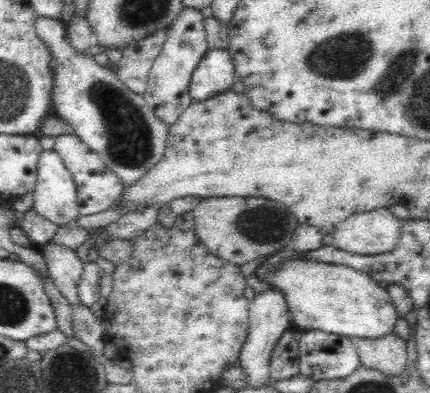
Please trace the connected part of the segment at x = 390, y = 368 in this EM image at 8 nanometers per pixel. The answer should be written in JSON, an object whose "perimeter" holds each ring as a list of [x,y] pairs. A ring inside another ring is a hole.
{"perimeter":[[[395,334],[383,339],[353,338],[361,366],[380,371],[388,377],[399,377],[408,367],[406,343]]]}

